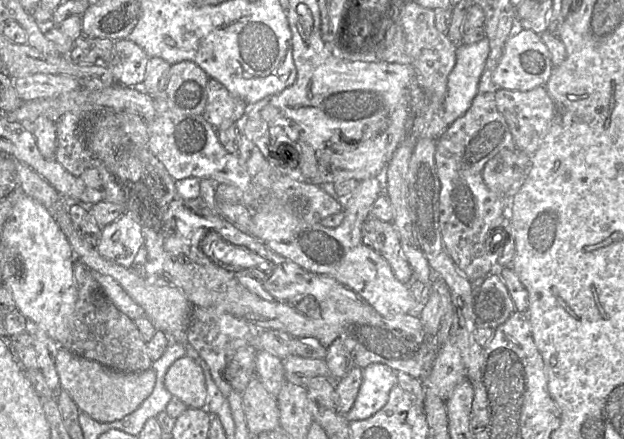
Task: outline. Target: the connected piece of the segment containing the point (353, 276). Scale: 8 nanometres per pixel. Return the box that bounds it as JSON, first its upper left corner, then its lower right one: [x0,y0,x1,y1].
[251,177,424,318]

